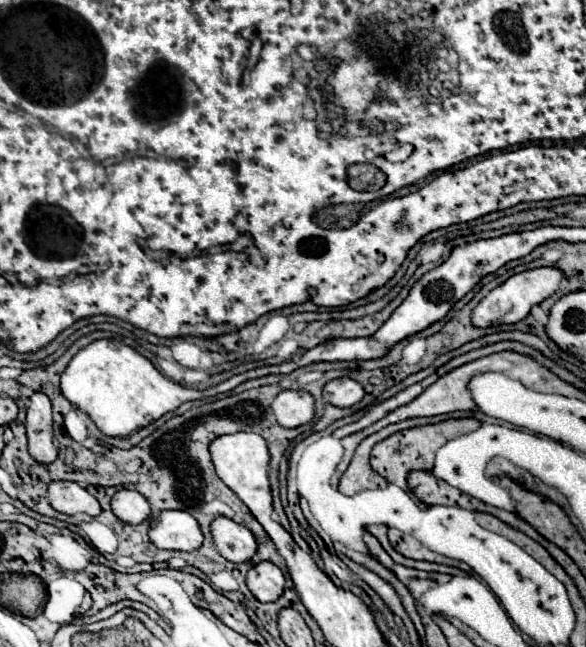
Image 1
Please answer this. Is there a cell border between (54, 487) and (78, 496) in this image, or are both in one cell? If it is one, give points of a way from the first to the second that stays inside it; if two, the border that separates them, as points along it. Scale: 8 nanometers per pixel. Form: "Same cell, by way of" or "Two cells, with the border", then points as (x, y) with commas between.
Same cell, by way of (67, 492)

